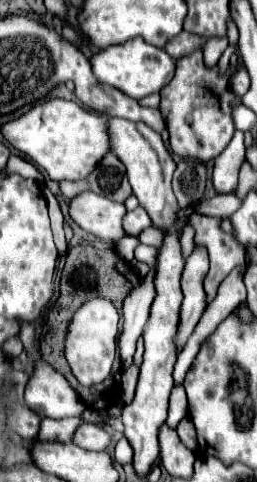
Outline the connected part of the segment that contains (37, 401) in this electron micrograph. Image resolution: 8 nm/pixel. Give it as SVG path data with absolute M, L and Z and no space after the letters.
M19 321L23 323L21 331L19 331L19 337L25 345L25 351L31 353L31 357L35 359L35 373L33 377L29 379L27 383L27 389L25 389L25 405L35 411L39 417L49 417L49 419L65 419L65 417L73 417L73 415L81 415L81 411L85 409L85 403L79 399L79 395L71 389L71 385L67 383L67 379L57 373L49 363L45 363L39 353L33 349L33 325L25 323L25 321Z

